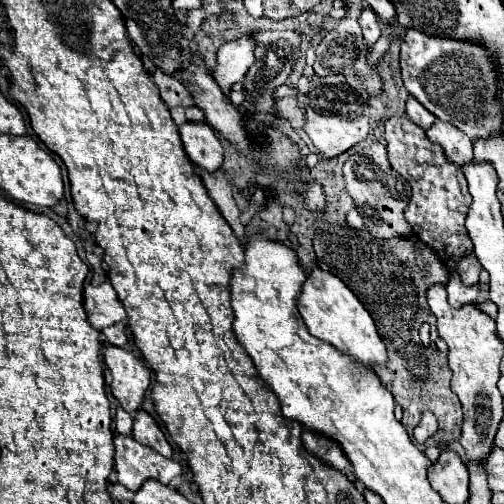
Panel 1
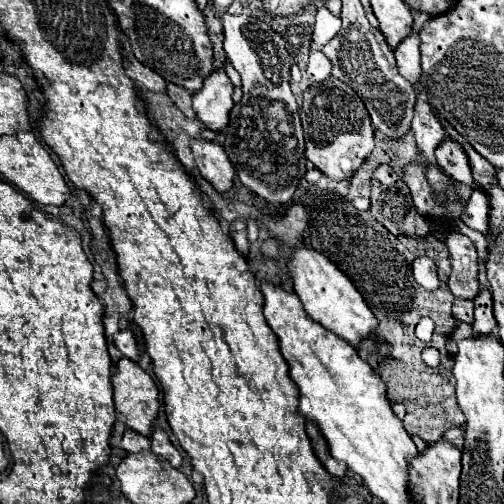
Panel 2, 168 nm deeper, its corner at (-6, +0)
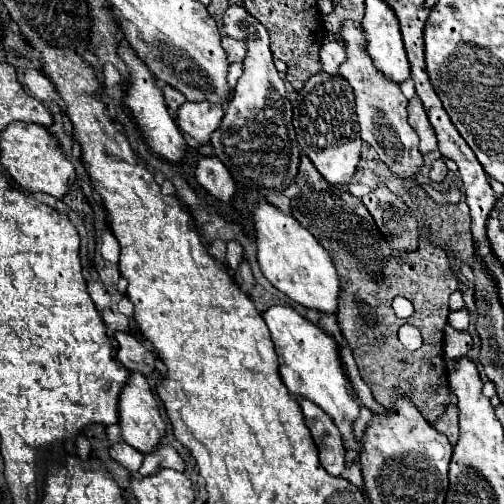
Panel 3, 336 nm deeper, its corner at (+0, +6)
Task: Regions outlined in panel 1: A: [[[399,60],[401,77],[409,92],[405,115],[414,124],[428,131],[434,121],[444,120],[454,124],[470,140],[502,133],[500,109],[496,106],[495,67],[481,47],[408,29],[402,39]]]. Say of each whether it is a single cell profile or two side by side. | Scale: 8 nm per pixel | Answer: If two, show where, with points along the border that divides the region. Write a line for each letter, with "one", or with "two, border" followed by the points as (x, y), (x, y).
A: two, border (409, 95), (411, 94), (437, 118)

